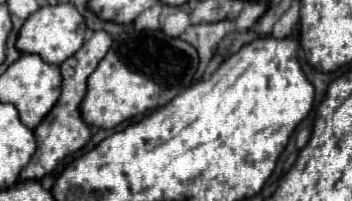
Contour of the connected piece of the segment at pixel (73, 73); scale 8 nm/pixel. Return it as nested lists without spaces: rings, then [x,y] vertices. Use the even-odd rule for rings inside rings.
[[[105,30],[89,32],[89,36],[87,36],[85,44],[81,46],[81,50],[73,58],[69,58],[69,60],[65,60],[61,64],[61,72],[63,72],[61,98],[55,104],[55,108],[45,116],[45,120],[35,128],[37,150],[33,154],[33,158],[29,160],[29,164],[21,170],[19,180],[39,180],[39,178],[51,174],[65,156],[79,152],[91,140],[89,124],[81,116],[81,102],[83,102],[83,98],[87,94],[87,78],[89,78],[89,74],[93,74],[93,70],[97,68],[101,58],[105,58],[105,54],[109,52],[111,42],[113,42],[113,38]]]

